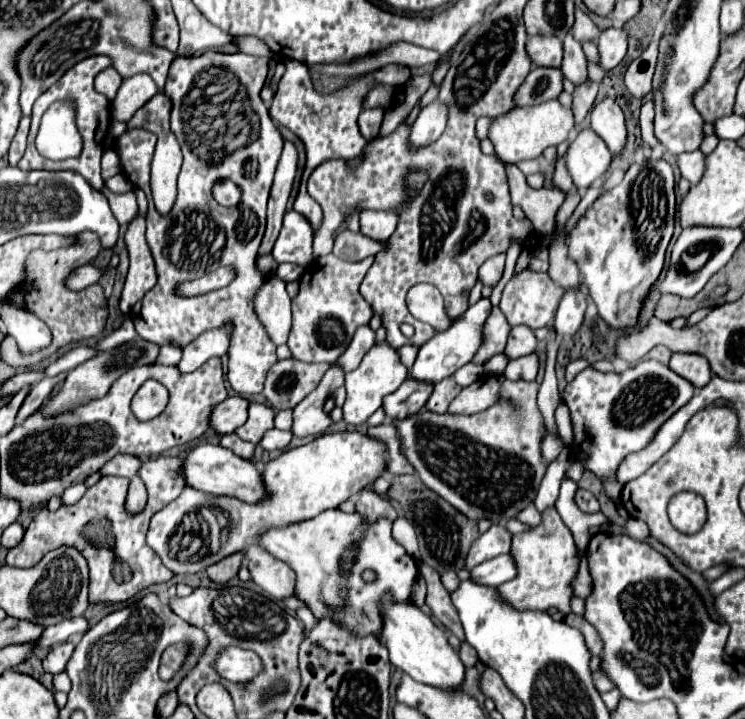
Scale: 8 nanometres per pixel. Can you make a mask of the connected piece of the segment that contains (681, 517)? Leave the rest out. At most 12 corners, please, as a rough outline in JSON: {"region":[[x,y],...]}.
{"region":[[693,492],[670,500],[667,513],[679,531],[705,522],[705,502]]}

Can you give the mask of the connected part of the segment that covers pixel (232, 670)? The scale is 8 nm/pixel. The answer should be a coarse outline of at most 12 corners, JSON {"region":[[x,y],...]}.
{"region":[[223,648],[215,666],[231,682],[261,670],[251,650]]}

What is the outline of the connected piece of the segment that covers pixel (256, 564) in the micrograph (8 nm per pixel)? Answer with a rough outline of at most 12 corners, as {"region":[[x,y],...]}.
{"region":[[259,544],[247,548],[251,578],[275,598],[293,596],[295,572]]}

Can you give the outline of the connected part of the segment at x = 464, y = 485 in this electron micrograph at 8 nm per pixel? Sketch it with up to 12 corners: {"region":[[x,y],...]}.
{"region":[[537,382],[395,420],[423,484],[505,526],[545,476]]}

